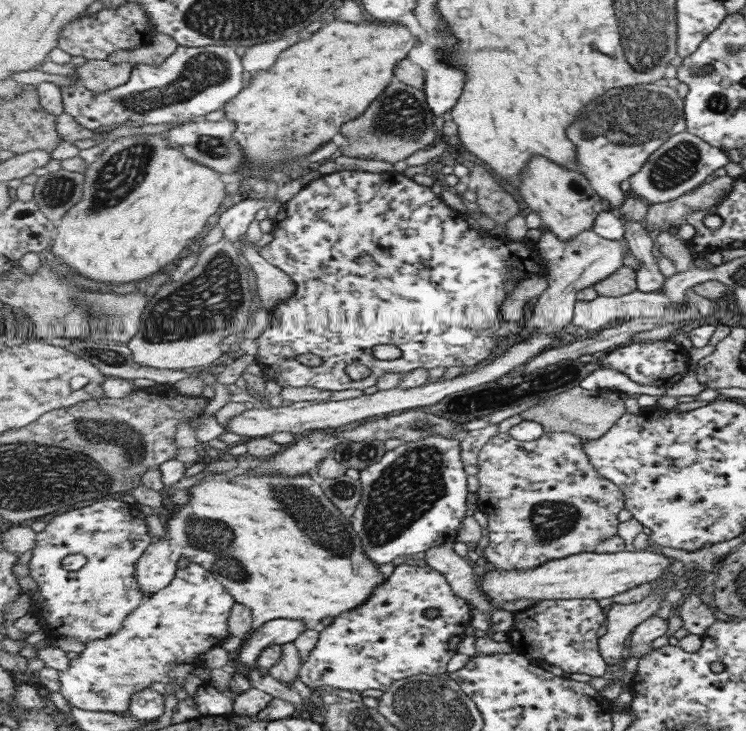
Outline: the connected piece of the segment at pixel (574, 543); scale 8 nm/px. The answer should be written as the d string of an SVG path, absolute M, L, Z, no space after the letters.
M557 432L557 433L545 433L543 437L539 438L538 440L533 440L530 442L521 442L519 440L515 440L515 438L511 437L509 433L498 433L493 439L487 442L487 445L483 449L481 449L479 455L479 464L480 464L480 471L476 478L480 482L480 487L476 491L478 495L477 500L477 510L482 511L486 514L488 518L488 525L486 526L486 530L488 531L488 545L483 549L486 561L491 562L497 569L502 570L531 570L532 568L537 568L542 564L548 563L550 560L559 560L563 558L567 558L568 556L573 556L576 554L581 554L582 552L599 552L599 553L612 553L612 552L621 552L625 551L625 544L623 544L623 539L617 538L615 536L615 528L617 528L617 518L615 518L615 514L623 508L623 493L624 491L616 484L613 484L607 477L601 476L601 473L596 469L595 465L592 464L591 457L588 456L587 449L585 449L586 445L588 444L585 438L577 437L577 434L569 433L569 432Z

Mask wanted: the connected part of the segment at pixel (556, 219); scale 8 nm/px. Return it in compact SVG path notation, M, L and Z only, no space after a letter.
M537 156L520 176L517 186L526 204L539 214L541 225L554 232L562 241L577 238L592 229L601 212L601 195L592 187L588 177L575 169L563 168L545 156Z

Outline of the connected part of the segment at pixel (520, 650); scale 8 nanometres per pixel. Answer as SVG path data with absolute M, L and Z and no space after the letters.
M544 600L515 613L507 640L514 646L518 655L539 658L559 666L566 674L579 672L591 677L603 676L608 668L607 662L601 656L599 645L603 631L601 624L603 612L597 600Z

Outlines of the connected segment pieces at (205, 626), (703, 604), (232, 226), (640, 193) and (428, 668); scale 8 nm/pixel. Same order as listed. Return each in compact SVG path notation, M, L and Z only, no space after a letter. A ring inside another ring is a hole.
M190 562L184 569L177 571L176 579L163 591L145 599L136 611L124 622L124 627L105 640L93 640L86 643L85 650L73 659L67 672L60 672L60 690L62 696L81 710L93 712L127 713L136 692L143 691L153 682L166 684L177 681L175 690L183 688L183 680L195 667L201 665L202 657L213 647L221 646L230 636L229 619L236 600L228 588L225 588L209 569Z
M689 593L678 611L683 628L688 634L700 637L717 620L711 616L712 609L714 607L708 598Z
M245 198L225 210L220 216L218 224L223 230L223 236L231 240L243 240L251 222L255 220L259 210L269 209L271 204L267 198Z
M683 131L665 140L663 146L648 156L644 166L628 179L627 194L643 200L647 204L659 204L673 200L711 178L713 170L723 168L728 163L725 152L703 142L697 136Z
M401 560L395 563L393 572L389 582L379 587L367 603L344 612L330 626L319 630L319 639L301 668L301 680L311 690L330 686L358 693L371 688L386 691L398 680L417 674L447 674L447 664L457 654L460 642L466 636L465 630L472 624L473 606L453 592L445 576L429 564L417 566ZM431 608L438 610L434 618L427 616L427 610Z

